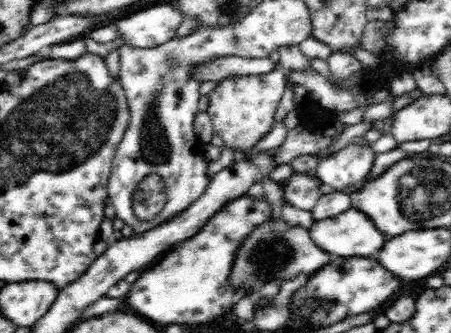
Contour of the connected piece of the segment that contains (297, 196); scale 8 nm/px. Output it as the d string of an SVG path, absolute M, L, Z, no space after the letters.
M292 173L281 183L284 198L299 209L310 211L317 200L323 195L323 182L317 174Z

